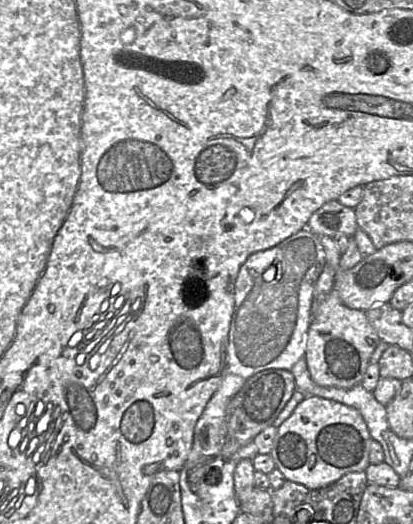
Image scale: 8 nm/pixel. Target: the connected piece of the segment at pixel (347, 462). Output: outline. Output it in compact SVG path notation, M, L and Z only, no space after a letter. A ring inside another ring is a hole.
M306 396L278 428L269 454L287 481L318 489L345 474L365 471L370 465L371 441L367 424L357 409L330 399Z

